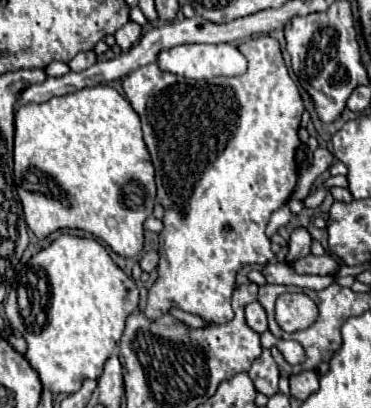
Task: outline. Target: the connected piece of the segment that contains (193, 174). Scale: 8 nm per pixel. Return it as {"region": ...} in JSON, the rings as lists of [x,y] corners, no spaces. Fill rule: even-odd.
{"region":[[[269,34],[257,36],[257,38],[249,38],[243,44],[237,46],[239,52],[243,52],[243,56],[247,58],[249,66],[247,72],[241,76],[217,76],[217,78],[209,78],[209,80],[185,80],[183,76],[175,76],[171,72],[161,72],[159,66],[155,62],[141,66],[137,70],[133,70],[131,74],[125,76],[123,80],[123,90],[127,100],[131,102],[133,110],[139,114],[141,124],[143,124],[143,136],[145,136],[145,144],[147,150],[151,154],[151,162],[155,166],[155,184],[157,184],[157,202],[165,208],[165,216],[163,216],[163,230],[159,234],[159,266],[157,266],[157,280],[153,282],[153,286],[149,288],[147,294],[147,308],[145,308],[145,316],[149,320],[157,320],[163,314],[169,314],[171,308],[179,308],[183,312],[201,316],[207,322],[213,324],[227,324],[233,320],[233,308],[231,308],[231,296],[235,290],[235,276],[243,266],[265,266],[269,260],[275,258],[275,254],[271,252],[271,240],[265,234],[265,226],[267,220],[271,216],[271,212],[275,212],[277,208],[281,208],[283,204],[287,204],[289,196],[295,190],[297,178],[299,178],[299,168],[297,168],[297,148],[299,148],[299,124],[301,124],[301,114],[305,110],[301,94],[297,84],[293,82],[293,78],[289,76],[289,70],[285,66],[279,42],[275,38],[271,38]]]}

